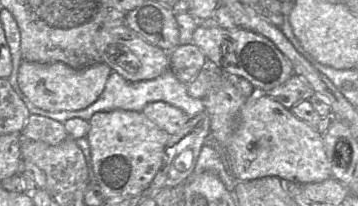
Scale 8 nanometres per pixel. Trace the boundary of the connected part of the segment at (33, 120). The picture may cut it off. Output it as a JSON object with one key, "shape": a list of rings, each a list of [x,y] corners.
{"shape":[[[31,113],[21,131],[21,136],[50,145],[57,145],[69,137],[62,122]]]}

